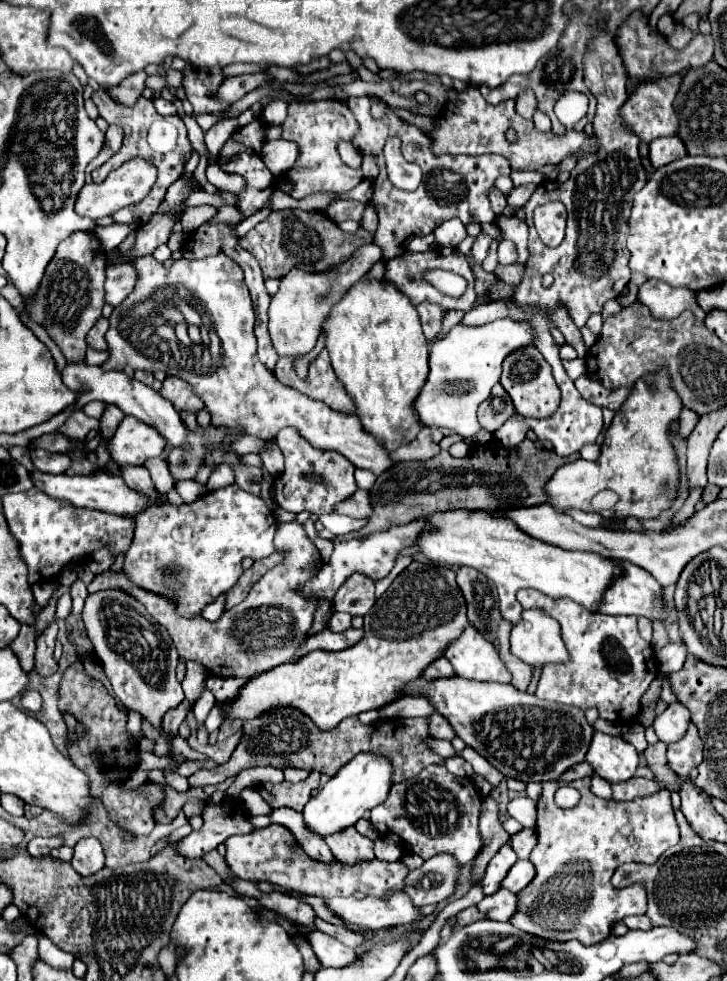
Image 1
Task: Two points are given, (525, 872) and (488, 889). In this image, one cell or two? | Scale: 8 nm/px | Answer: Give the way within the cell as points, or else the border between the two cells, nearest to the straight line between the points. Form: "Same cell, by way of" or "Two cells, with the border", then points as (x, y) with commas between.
Two cells, with the border (502, 891), (503, 879), (507, 877), (507, 873), (509, 873), (511, 867), (513, 867), (513, 865), (515, 865), (515, 863), (518, 860)

